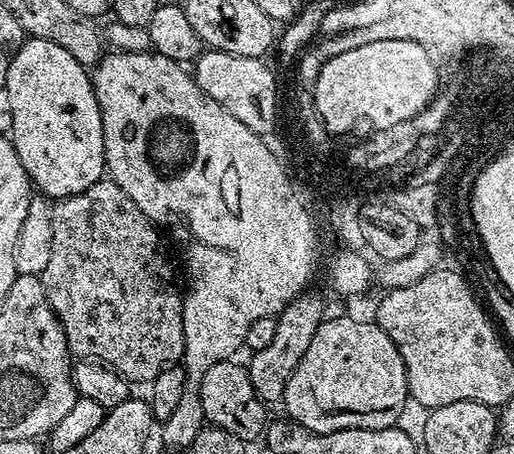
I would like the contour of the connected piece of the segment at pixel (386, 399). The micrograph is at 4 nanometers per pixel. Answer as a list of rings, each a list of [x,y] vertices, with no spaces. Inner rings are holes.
[[[325,318],[320,324],[318,333],[314,333],[314,338],[310,340],[310,349],[306,349],[306,354],[302,356],[302,361],[298,361],[298,369],[294,369],[294,373],[290,373],[290,381],[286,381],[282,407],[288,410],[288,415],[292,418],[291,422],[295,426],[305,427],[307,431],[313,431],[315,435],[329,435],[342,429],[386,429],[387,427],[395,427],[400,421],[402,405],[409,397],[408,378],[406,377],[406,369],[404,368],[402,357],[394,345],[394,341],[390,341],[388,334],[375,321],[368,320],[367,323],[364,319]]]

